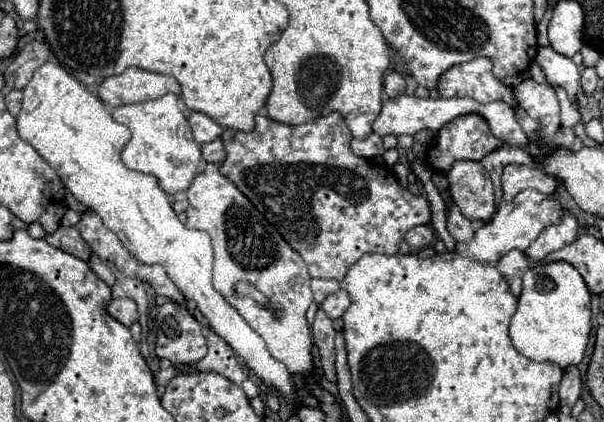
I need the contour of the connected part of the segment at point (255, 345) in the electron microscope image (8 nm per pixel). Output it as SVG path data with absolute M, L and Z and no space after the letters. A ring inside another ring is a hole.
M50 60L45 62L35 70L27 90L23 90L23 106L17 116L19 138L31 144L47 160L77 202L97 212L103 224L117 234L137 260L143 264L161 264L183 296L197 304L211 328L227 340L227 344L267 386L277 388L287 400L293 400L295 390L285 364L269 356L265 340L253 332L251 326L211 286L213 246L209 234L183 226L173 212L167 194L157 186L157 180L149 174L127 170L121 162L119 154L129 142L131 132L127 126L113 120L111 114L117 106L99 100L99 86L103 80L105 78L85 84L77 72L65 70Z

